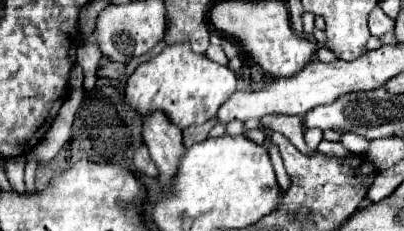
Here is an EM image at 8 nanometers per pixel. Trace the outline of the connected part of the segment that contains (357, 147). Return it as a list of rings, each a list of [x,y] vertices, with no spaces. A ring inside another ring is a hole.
[[[343,134],[341,140],[339,140],[347,150],[355,152],[355,154],[363,154],[363,150],[367,150],[369,142],[363,140],[361,136],[353,136],[353,134]]]

